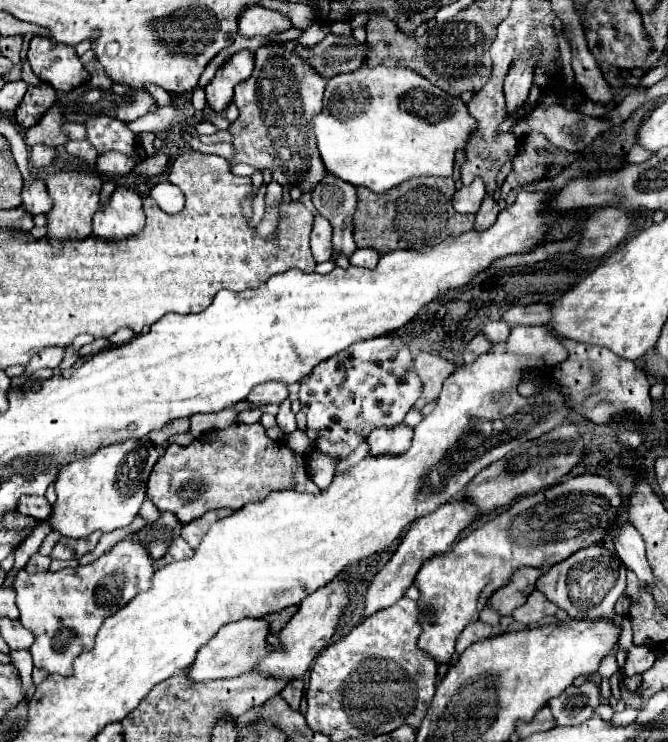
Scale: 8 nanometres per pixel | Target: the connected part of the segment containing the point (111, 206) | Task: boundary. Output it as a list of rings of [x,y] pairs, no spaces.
[[[119,187],[93,215],[93,235],[103,241],[125,241],[145,227],[145,213],[137,189]]]

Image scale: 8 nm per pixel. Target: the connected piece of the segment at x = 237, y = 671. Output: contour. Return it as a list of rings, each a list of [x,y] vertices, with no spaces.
[[[241,619],[235,623],[229,623],[221,627],[213,639],[209,639],[195,657],[195,663],[187,667],[187,677],[191,681],[215,681],[215,679],[231,679],[237,677],[251,667],[265,655],[265,637],[269,633],[269,627],[263,619]]]

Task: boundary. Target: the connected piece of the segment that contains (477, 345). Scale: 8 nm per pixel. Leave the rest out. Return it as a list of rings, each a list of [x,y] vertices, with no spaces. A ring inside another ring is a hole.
[[[479,333],[479,335],[475,335],[471,341],[469,341],[469,345],[465,347],[465,363],[473,363],[475,359],[479,359],[485,351],[489,351],[491,349],[491,343]]]

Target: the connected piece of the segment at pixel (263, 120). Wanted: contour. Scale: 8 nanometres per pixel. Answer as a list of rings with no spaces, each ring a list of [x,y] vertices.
[[[267,43],[267,45],[259,47],[259,49],[255,51],[255,69],[253,69],[251,77],[249,77],[247,81],[243,81],[239,87],[235,87],[233,103],[239,107],[239,119],[233,121],[231,127],[229,127],[229,131],[231,131],[231,135],[233,135],[233,145],[235,145],[235,149],[237,149],[237,155],[235,155],[235,159],[231,161],[231,165],[235,165],[235,163],[247,163],[247,165],[253,165],[253,167],[257,167],[257,169],[269,167],[269,169],[273,171],[273,179],[279,181],[281,185],[287,185],[287,183],[289,183],[289,185],[299,185],[303,191],[313,189],[313,187],[327,175],[327,171],[325,171],[325,167],[323,167],[323,163],[321,163],[321,159],[319,159],[319,151],[317,151],[317,145],[315,145],[315,133],[313,133],[313,125],[311,125],[313,115],[317,115],[317,113],[321,111],[323,91],[325,91],[325,79],[323,79],[321,75],[315,75],[315,71],[311,71],[311,67],[307,67],[307,61],[305,61],[303,57],[299,57],[299,55],[293,53],[293,51],[283,49],[281,43]]]

